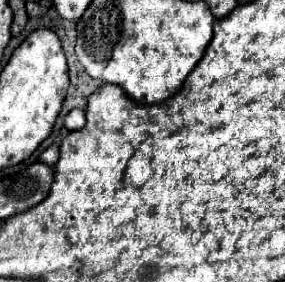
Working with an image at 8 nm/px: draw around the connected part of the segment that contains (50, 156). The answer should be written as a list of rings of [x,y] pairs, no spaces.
[[[52,144],[50,148],[46,148],[46,150],[42,152],[42,156],[40,156],[40,160],[46,162],[48,166],[54,166],[54,164],[58,162],[58,158],[60,158],[60,146],[58,146],[58,144]]]

